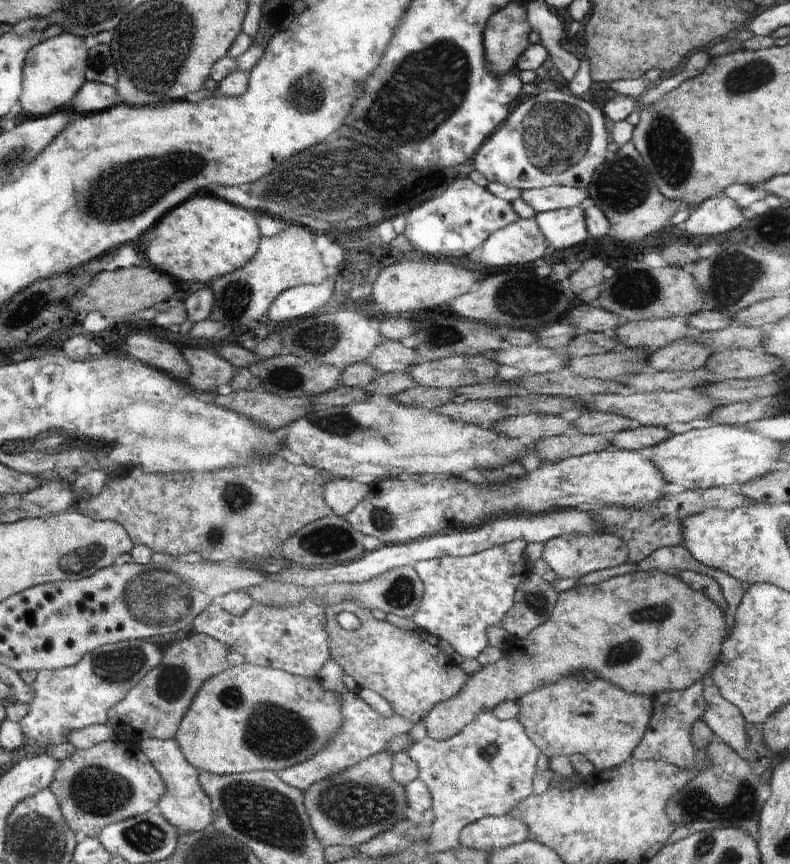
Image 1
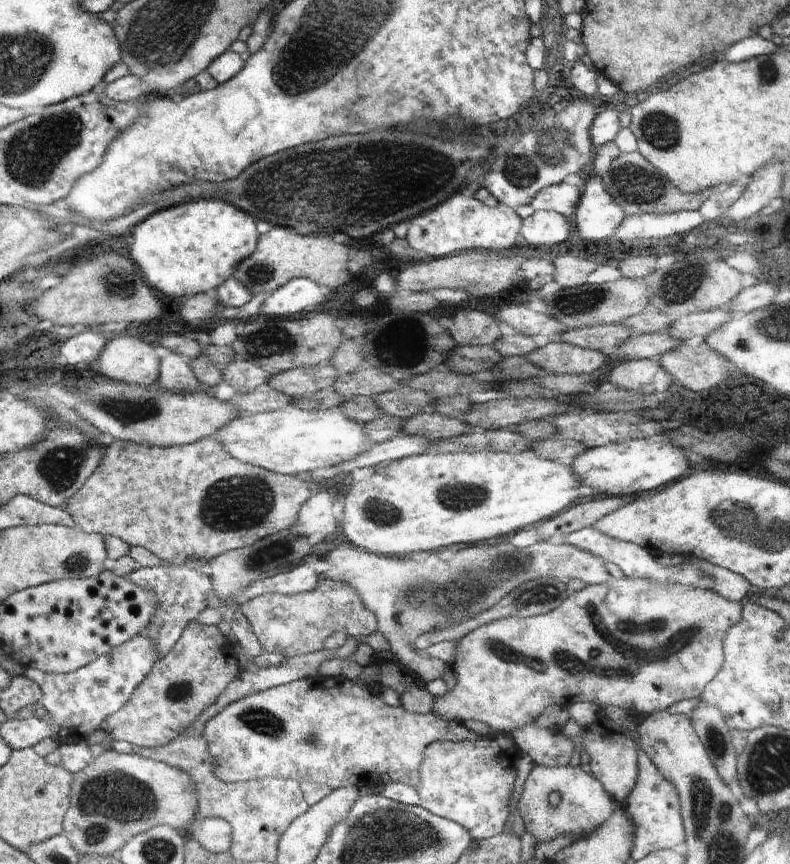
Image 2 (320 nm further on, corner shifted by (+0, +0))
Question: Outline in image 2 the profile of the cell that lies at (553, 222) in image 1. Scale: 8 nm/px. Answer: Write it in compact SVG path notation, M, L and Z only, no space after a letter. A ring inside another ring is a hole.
M586 176L586 184L584 184L584 192L580 195L579 203L575 213L570 216L565 216L566 222L576 228L582 238L586 240L608 240L614 237L618 225L625 220L626 214L622 207L615 202L615 198L606 190L602 178L598 176Z

